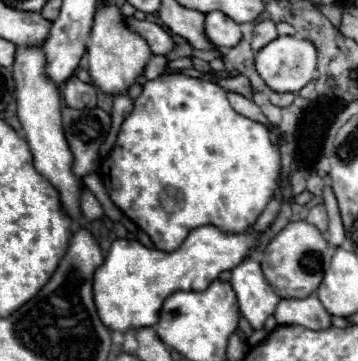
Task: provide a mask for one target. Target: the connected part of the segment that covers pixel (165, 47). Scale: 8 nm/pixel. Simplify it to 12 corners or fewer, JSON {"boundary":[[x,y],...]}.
{"boundary":[[128,18],[128,24],[150,46],[168,56],[176,42],[158,24]]}

